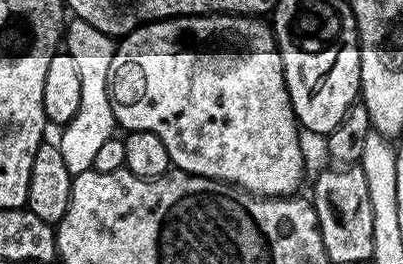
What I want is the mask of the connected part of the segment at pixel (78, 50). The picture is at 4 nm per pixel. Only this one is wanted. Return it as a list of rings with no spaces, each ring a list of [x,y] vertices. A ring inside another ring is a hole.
[[[69,20],[66,25],[66,51],[74,55],[74,63],[78,67],[78,76],[82,78],[82,103],[78,107],[78,115],[63,126],[64,133],[58,138],[62,151],[62,159],[66,162],[66,171],[74,175],[92,168],[98,150],[117,132],[116,116],[108,98],[108,76],[110,63],[116,54],[117,42],[108,37],[98,27],[90,27],[90,23]]]

